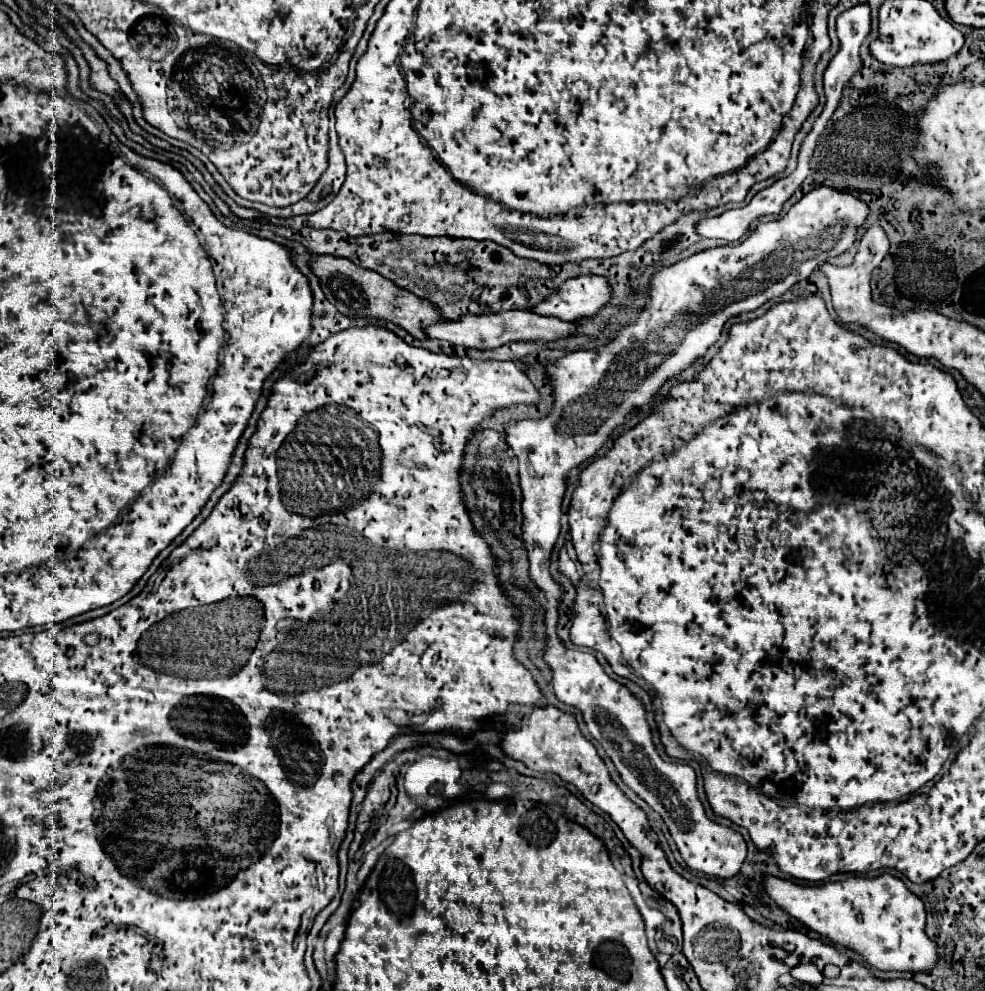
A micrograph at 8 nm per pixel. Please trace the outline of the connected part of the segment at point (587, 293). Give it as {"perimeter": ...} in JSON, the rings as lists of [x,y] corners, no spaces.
{"perimeter":[[[578,276],[568,280],[550,300],[532,308],[542,316],[554,316],[564,322],[576,322],[596,316],[612,300],[612,286],[606,276]]]}

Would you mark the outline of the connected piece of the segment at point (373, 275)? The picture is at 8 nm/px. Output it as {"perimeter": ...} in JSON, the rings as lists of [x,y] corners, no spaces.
{"perimeter":[[[318,256],[312,262],[314,274],[320,278],[322,290],[326,298],[344,314],[350,318],[368,318],[368,320],[386,320],[400,328],[404,328],[408,334],[412,334],[416,340],[426,340],[426,328],[430,324],[444,322],[446,318],[442,312],[432,304],[430,300],[418,298],[404,288],[398,288],[394,282],[386,280],[374,270],[364,270],[350,262],[348,258],[336,258],[336,256]]]}

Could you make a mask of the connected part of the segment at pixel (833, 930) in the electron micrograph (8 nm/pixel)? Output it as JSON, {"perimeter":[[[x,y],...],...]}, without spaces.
{"perimeter":[[[772,874],[764,876],[766,894],[806,928],[818,932],[862,956],[882,972],[928,972],[938,960],[938,944],[926,936],[924,902],[890,874],[876,878],[848,878],[822,886],[800,886]]]}

